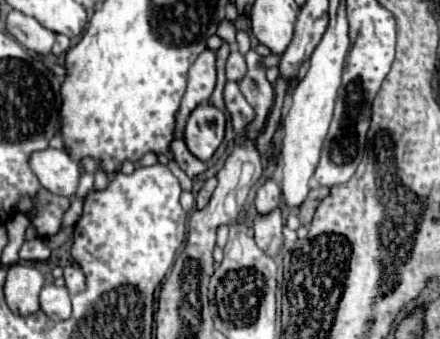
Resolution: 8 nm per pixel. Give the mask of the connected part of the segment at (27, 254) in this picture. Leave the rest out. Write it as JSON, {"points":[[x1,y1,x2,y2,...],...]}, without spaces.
{"points":[[34,238,24,242,24,246,20,248,20,260,30,260,30,262,42,262,48,260,52,254,52,250,48,248,48,244,42,238]]}

